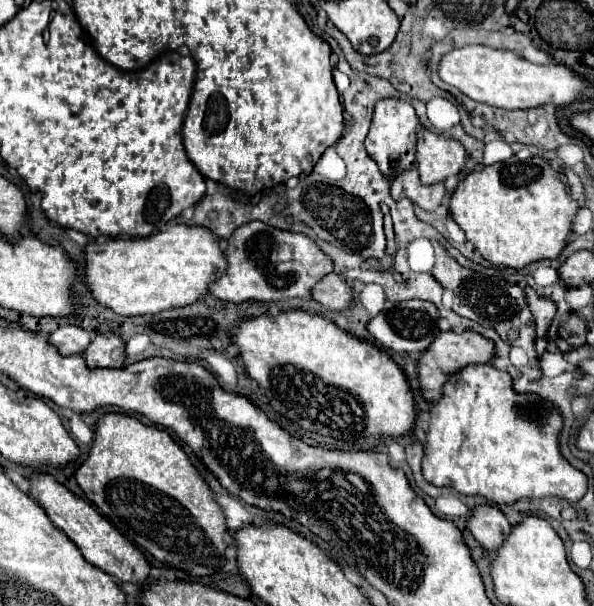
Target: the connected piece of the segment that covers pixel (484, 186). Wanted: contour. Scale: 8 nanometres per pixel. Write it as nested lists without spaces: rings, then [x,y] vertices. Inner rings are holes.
[[[511,157],[503,163],[485,165],[467,173],[449,195],[449,215],[463,229],[467,241],[493,265],[513,269],[557,257],[571,235],[577,209],[577,201],[567,193],[565,177],[541,157],[525,161]]]

